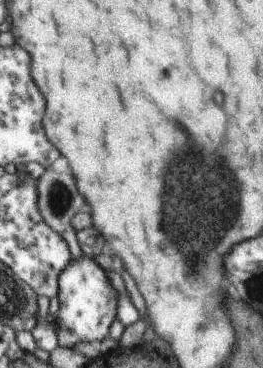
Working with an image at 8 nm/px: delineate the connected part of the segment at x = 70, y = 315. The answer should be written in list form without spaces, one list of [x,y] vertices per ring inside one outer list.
[[[84,255],[72,261],[60,275],[60,310],[56,317],[59,331],[56,333],[59,345],[64,348],[71,348],[81,342],[103,341],[108,337],[111,323],[117,319],[119,293],[111,285],[107,270],[91,258]]]

